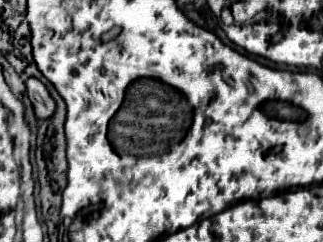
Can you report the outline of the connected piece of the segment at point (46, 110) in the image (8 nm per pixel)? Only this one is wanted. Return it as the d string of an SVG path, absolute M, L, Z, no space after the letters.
M36 77L26 79L26 93L28 93L28 97L36 109L38 119L48 119L54 113L54 107L56 107L54 99L50 97L46 87Z

